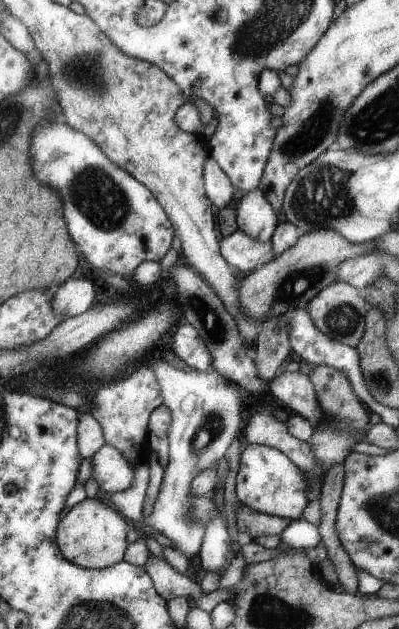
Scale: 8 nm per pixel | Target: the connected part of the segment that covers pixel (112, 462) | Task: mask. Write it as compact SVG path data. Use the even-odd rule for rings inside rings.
M103 444L90 459L92 469L87 472L97 482L102 496L127 490L135 481L133 465L111 444Z

